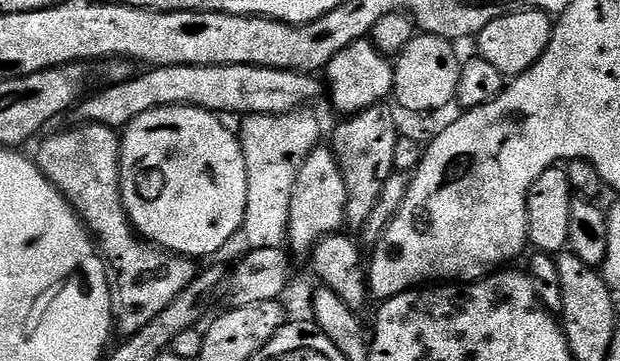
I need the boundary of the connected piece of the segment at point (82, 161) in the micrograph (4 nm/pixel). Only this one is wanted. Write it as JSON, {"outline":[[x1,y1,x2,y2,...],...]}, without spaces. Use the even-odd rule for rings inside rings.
{"outline":[[93,124,75,125,75,130,62,130,51,138,43,137,38,146,36,163,42,174,59,192,70,202,70,206,81,218,81,222,93,235,93,239,100,251,102,258,112,275,113,305,116,307,116,330,122,336,129,336,140,332,140,328,148,325,153,318,160,316,188,284,199,274,200,270,195,259,185,258,183,254,172,254,163,250,161,246,147,242,141,237,134,225,130,223,130,217,126,215,126,206,122,203,122,147,120,145,119,131,110,126,96,126]]}

